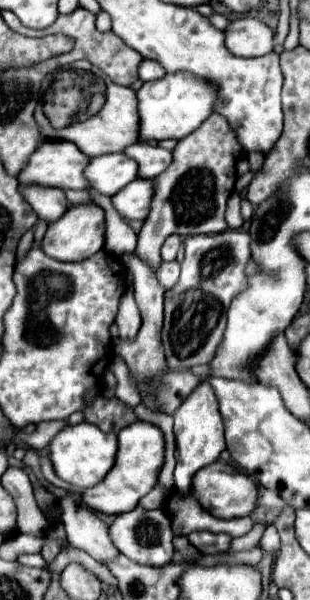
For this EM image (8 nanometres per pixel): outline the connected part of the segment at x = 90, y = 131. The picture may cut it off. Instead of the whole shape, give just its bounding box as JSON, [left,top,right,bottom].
[34,77,138,157]

